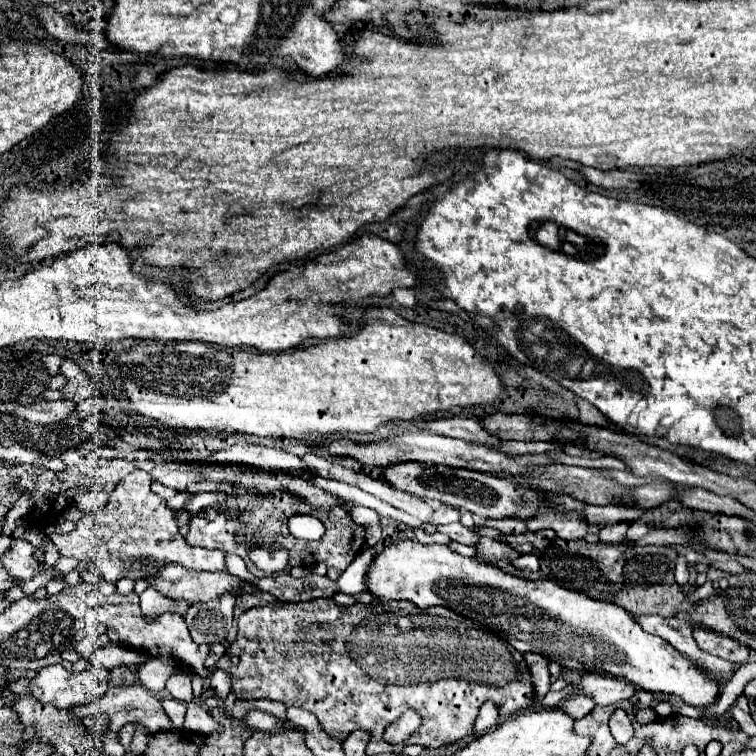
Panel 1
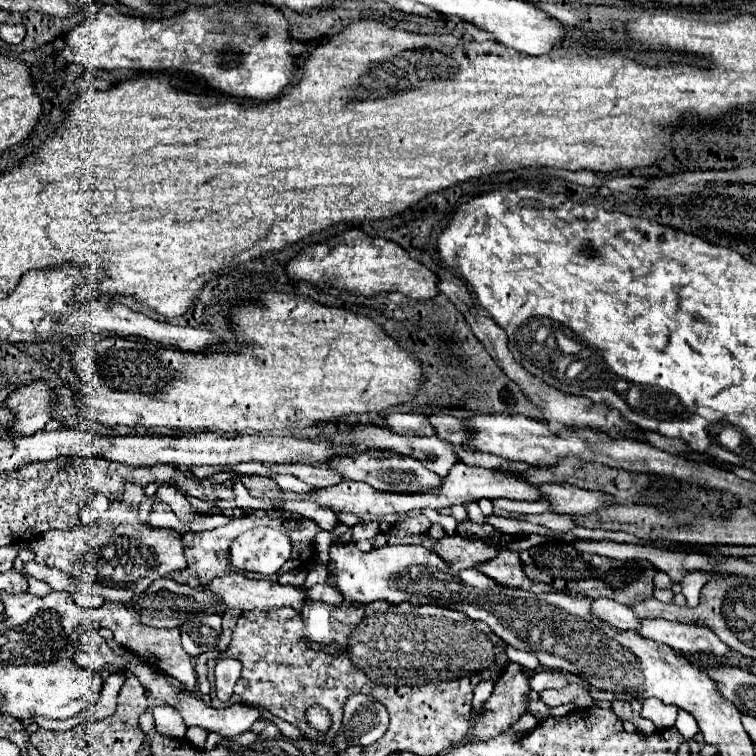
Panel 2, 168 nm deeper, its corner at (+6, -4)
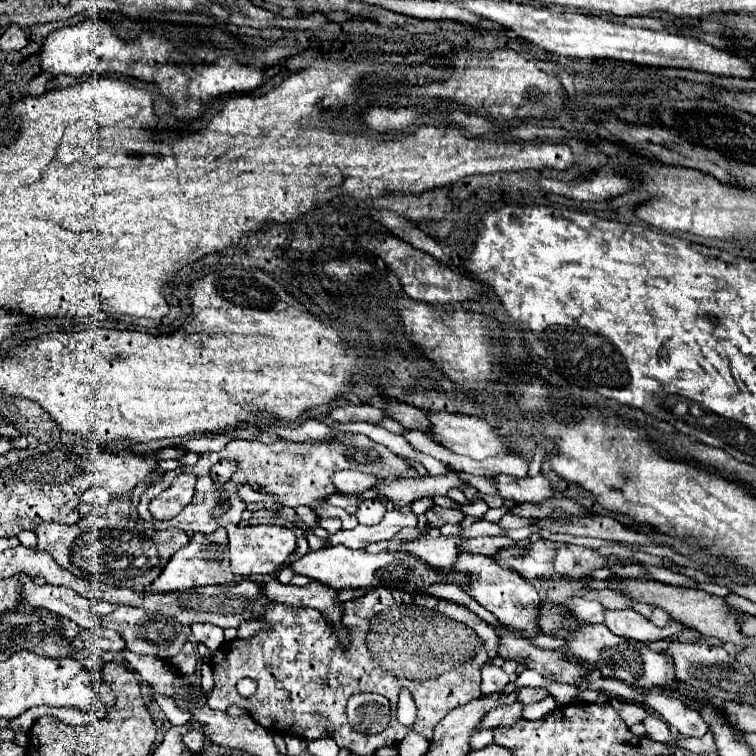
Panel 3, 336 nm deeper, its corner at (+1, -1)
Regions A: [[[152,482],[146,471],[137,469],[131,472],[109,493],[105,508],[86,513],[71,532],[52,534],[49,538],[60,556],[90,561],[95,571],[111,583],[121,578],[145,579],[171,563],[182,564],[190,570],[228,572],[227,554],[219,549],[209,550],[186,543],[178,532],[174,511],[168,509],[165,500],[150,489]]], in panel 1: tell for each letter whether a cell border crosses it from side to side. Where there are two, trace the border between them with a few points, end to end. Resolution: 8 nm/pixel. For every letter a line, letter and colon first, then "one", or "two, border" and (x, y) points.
A: one

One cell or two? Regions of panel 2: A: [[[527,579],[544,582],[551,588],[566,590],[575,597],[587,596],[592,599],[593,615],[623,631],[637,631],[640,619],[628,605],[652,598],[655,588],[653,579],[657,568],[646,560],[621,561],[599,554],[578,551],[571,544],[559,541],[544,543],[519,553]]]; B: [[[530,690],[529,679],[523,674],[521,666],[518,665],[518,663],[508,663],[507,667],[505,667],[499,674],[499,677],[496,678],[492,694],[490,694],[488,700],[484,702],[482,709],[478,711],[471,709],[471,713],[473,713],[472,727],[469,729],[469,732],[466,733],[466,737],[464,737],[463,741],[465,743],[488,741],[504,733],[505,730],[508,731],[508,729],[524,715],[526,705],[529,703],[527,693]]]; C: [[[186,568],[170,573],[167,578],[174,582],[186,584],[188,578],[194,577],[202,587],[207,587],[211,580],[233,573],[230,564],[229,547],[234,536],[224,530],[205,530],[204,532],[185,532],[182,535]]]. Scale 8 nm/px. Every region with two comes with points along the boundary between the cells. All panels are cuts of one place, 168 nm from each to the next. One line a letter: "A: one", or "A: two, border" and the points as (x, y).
A: two, border (592, 599), (597, 597), (611, 598), (627, 605)
B: one
C: one

